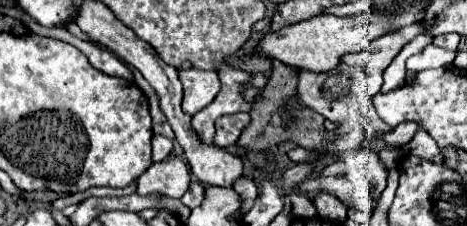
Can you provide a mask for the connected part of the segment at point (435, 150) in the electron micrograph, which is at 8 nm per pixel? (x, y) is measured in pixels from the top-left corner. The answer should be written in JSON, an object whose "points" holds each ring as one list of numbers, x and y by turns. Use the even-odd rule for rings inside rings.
{"points":[[423,129,417,131,417,135,413,137,413,141,407,143,407,145,403,147,403,151,405,151,405,153,419,155,419,157,423,157,423,159,431,159,433,163,443,163,443,159,445,159,443,153,441,153,441,149,437,147,437,143,435,143]]}

